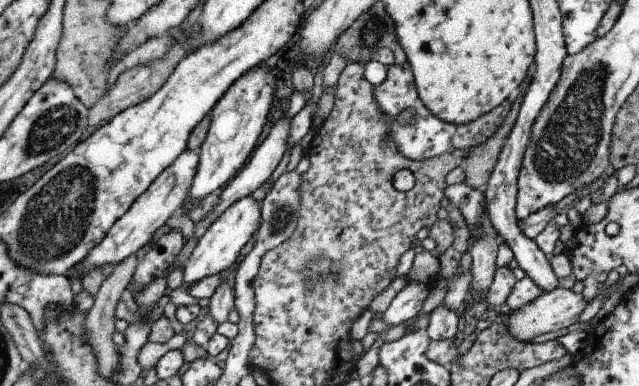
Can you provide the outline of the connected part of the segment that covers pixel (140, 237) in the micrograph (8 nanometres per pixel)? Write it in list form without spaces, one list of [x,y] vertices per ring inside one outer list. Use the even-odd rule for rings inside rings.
[[[188,148],[161,176],[158,176],[158,179],[149,187],[149,190],[141,195],[134,206],[114,224],[114,227],[107,233],[106,239],[98,244],[87,256],[80,276],[81,282],[89,271],[106,266],[107,263],[118,265],[128,256],[139,252],[139,248],[149,244],[151,238],[155,236],[155,232],[175,214],[175,211],[183,208],[189,191],[195,182],[199,165],[200,152]]]

